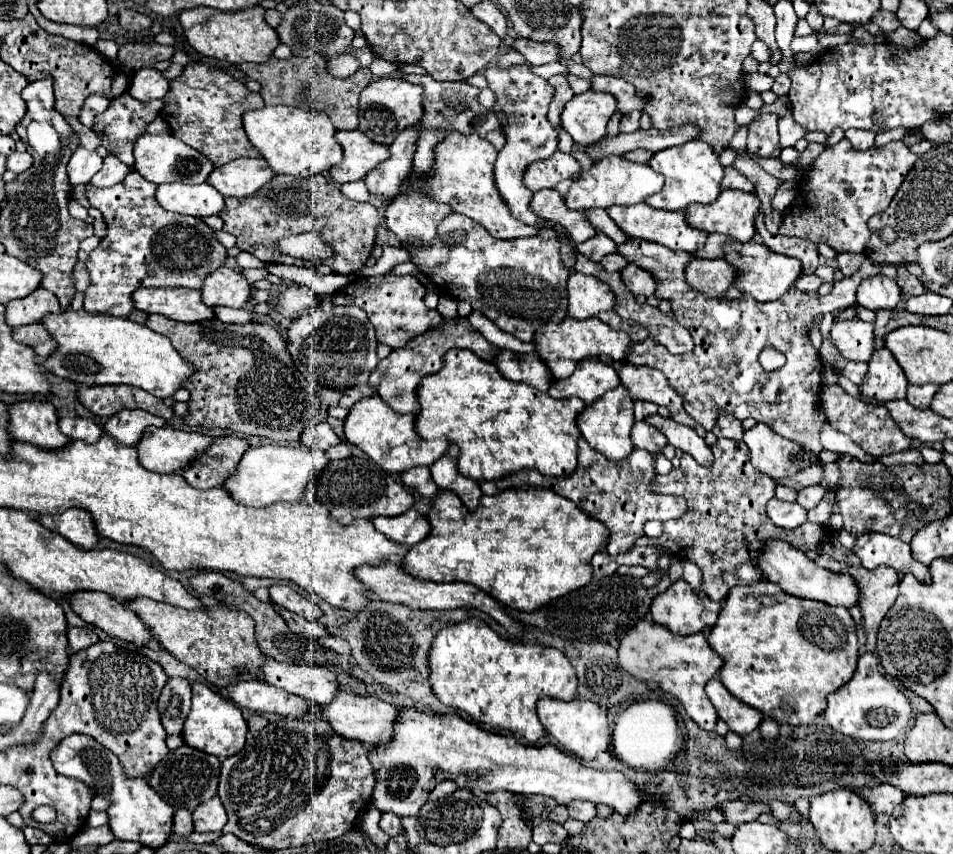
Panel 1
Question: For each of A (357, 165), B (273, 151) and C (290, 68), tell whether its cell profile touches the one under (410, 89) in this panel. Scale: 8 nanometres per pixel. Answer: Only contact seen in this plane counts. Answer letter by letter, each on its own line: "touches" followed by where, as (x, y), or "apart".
A: touches (371, 139)
B: apart
C: touches (358, 100)

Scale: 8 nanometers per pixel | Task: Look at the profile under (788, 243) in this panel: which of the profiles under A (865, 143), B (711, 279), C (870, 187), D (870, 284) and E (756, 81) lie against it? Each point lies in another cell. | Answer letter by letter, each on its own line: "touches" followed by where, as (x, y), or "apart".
A: apart
B: apart
C: touches (798, 237)
D: apart
E: apart

